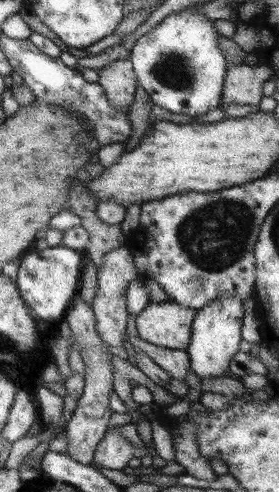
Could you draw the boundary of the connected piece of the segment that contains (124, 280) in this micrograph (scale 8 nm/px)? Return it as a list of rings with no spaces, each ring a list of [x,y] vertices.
[[[127,246],[116,248],[104,254],[102,266],[98,267],[97,271],[98,286],[96,286],[96,296],[91,305],[96,321],[96,333],[106,345],[120,347],[123,345],[123,335],[126,334],[129,313],[126,305],[126,289],[128,289],[130,281],[140,277],[134,253]]]

